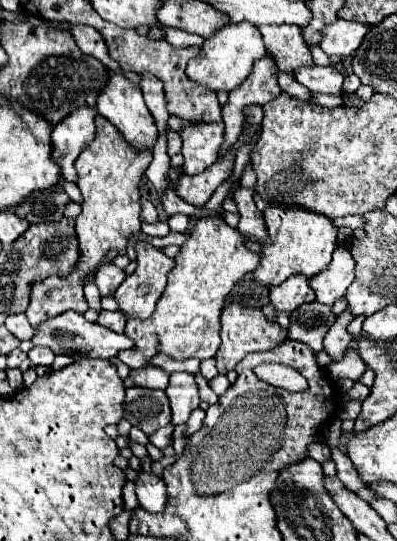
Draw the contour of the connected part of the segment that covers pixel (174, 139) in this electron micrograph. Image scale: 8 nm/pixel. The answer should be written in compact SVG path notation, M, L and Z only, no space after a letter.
M166 127L166 137L168 137L168 155L172 157L174 153L180 153L180 147L182 147L182 141L180 141L180 135L174 133L174 129Z

